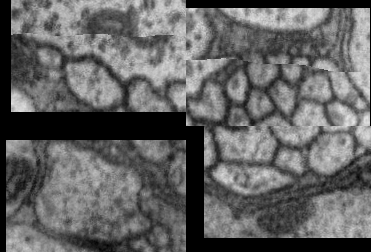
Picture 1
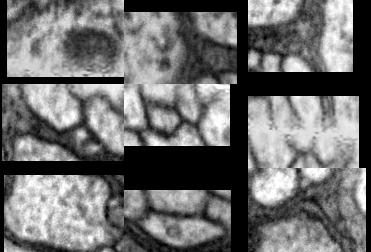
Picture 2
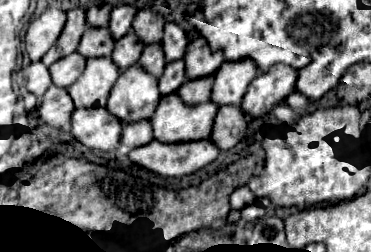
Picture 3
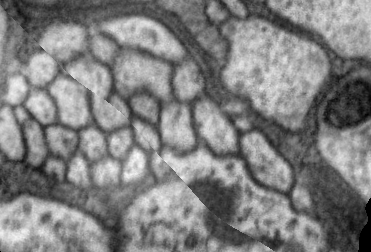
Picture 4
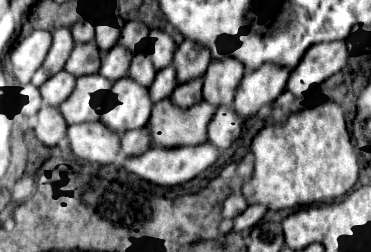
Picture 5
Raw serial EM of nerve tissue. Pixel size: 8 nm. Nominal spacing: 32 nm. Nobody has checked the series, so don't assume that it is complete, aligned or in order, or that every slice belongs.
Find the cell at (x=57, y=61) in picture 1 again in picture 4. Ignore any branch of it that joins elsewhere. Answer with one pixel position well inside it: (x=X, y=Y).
(x=301, y=199)

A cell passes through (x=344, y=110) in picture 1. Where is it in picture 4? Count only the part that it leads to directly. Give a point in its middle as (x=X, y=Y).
(x=39, y=104)

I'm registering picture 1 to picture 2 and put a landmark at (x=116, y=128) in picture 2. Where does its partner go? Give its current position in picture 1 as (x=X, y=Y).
(x=155, y=106)

